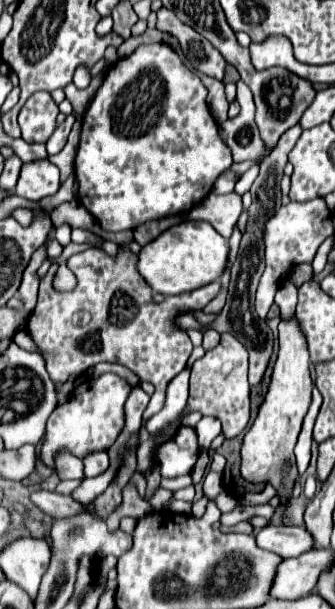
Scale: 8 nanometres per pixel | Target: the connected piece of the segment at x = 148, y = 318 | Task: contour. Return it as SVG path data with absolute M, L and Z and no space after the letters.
M86 249L68 259L68 269L76 275L76 287L72 291L54 289L52 279L58 265L52 265L40 281L38 305L26 321L26 333L42 353L50 379L64 383L70 375L82 373L100 361L122 363L132 369L140 381L150 381L156 387L144 411L144 421L148 421L162 409L170 379L186 367L192 353L188 333L174 325L176 315L184 307L204 307L218 295L220 283L214 281L210 287L154 303L152 289L136 271L136 255L126 249L120 249L116 257L108 257L102 249Z

